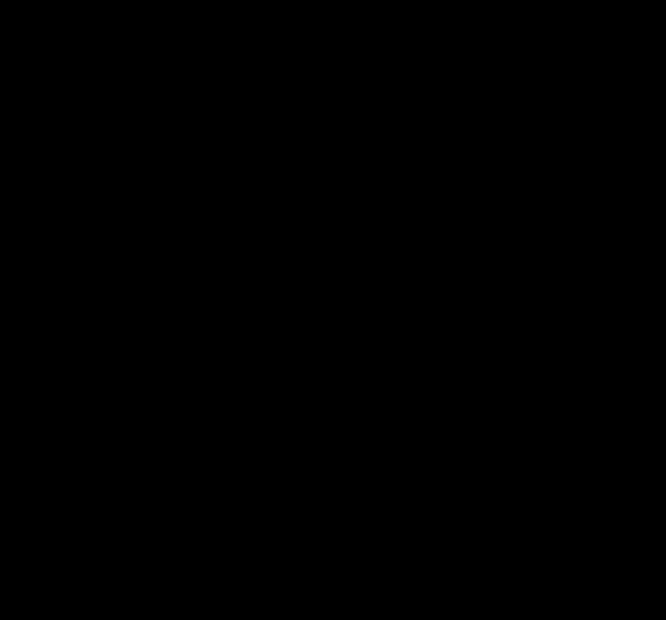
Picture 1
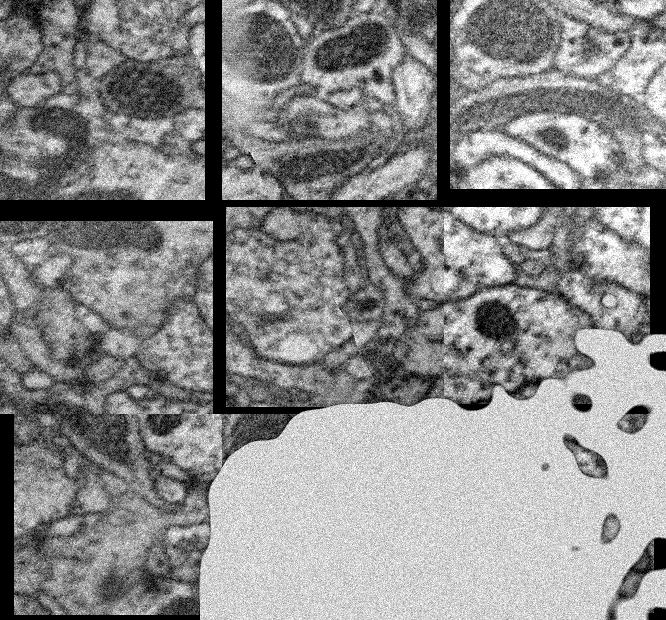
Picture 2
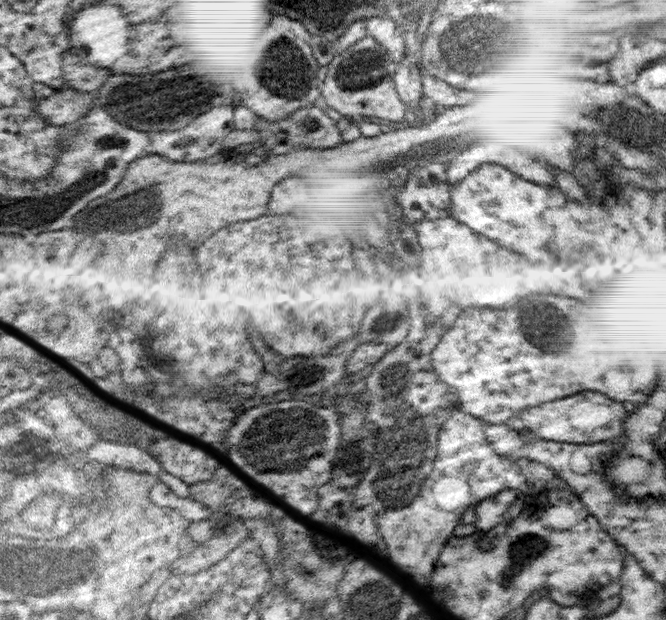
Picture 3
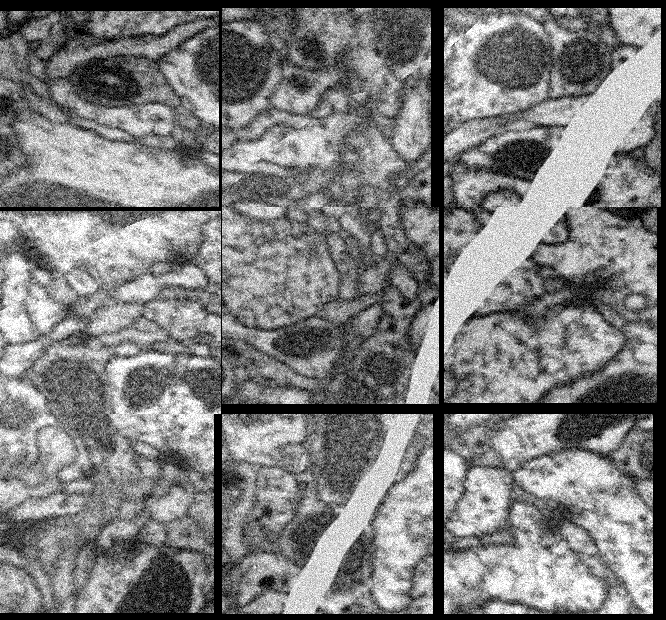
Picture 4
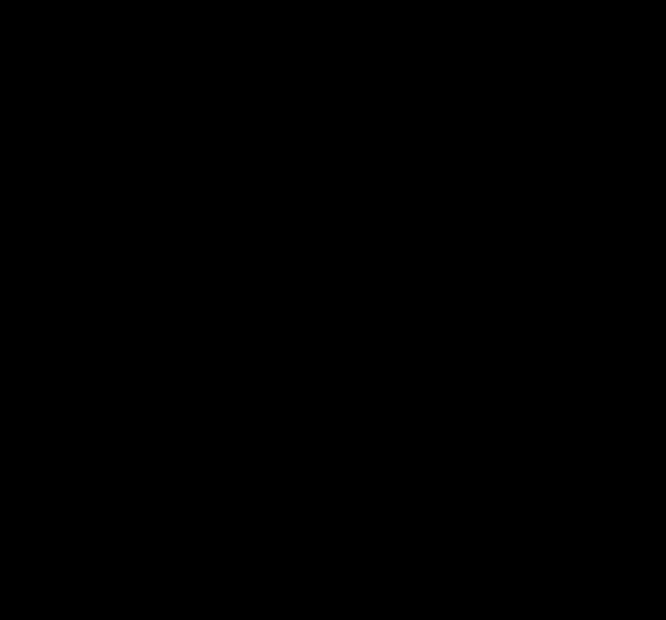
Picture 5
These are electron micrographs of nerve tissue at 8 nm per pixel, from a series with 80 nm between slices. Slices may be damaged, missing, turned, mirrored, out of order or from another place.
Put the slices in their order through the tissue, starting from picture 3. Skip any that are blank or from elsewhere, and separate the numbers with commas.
3, 2, 4

